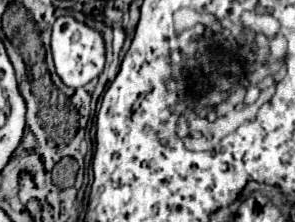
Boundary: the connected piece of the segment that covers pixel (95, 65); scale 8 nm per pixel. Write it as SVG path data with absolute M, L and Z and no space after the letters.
M61 16L53 24L53 36L51 36L51 52L53 52L53 62L59 78L63 84L71 88L85 86L93 78L97 78L103 72L105 66L105 44L103 38L97 30L77 22L71 16Z

